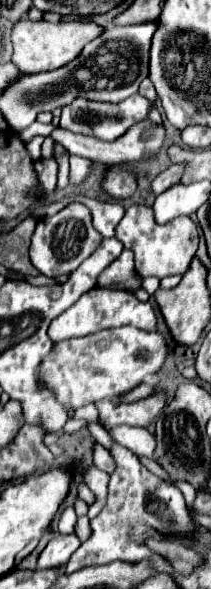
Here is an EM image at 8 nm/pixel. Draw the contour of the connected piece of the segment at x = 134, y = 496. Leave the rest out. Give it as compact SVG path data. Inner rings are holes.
M114 439L110 453L114 457L116 469L110 475L108 503L100 515L90 521L92 537L74 551L66 565L66 573L74 573L90 565L106 565L112 561L140 561L140 557L156 557L142 545L148 537L144 533L144 525L152 525L154 529L166 533L188 533L188 525L192 523L188 521L190 515L184 505L184 495L178 487L150 473L136 453L122 447Z

